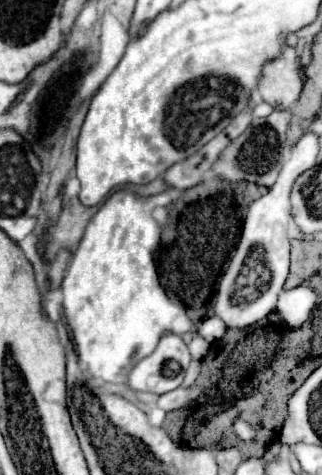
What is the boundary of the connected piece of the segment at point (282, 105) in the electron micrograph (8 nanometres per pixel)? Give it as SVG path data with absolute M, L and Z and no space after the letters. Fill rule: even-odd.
M286 45L276 61L264 65L258 91L274 109L288 111L300 99L302 87L304 79L298 71L298 55Z

